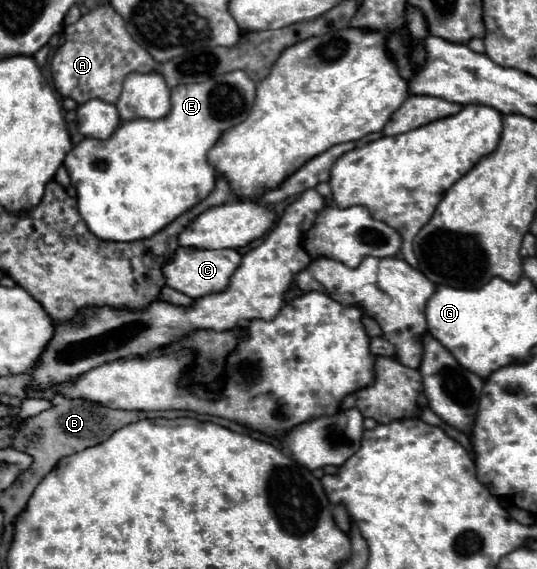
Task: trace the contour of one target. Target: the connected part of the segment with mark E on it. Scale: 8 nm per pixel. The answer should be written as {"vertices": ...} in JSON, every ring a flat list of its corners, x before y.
{"vertices":[[235,70,235,72,223,74,219,78,213,78,209,82,199,82,199,84,193,84,193,86,175,86,173,92,171,92,171,112,169,112,169,116,165,116,161,120,129,120,129,122,121,122,121,126,115,130,115,134,111,138,107,138,107,140,85,138,77,146,73,146,73,150,65,158,65,168,67,168,69,176,71,176,71,184,77,190,79,214,83,216,89,230,93,234,97,234,97,238,101,238,101,240,115,240,115,242,133,242,133,240,149,238,149,236,157,234,159,230,163,230,167,224,171,224,175,218,179,218,183,212,193,208,197,202,207,198,207,194,215,186,215,170,207,162,207,152,213,148,213,144,219,140,219,136,225,130,237,126,239,122,243,122,249,116,249,110,253,106,253,98,255,98,255,82,243,70]]}

